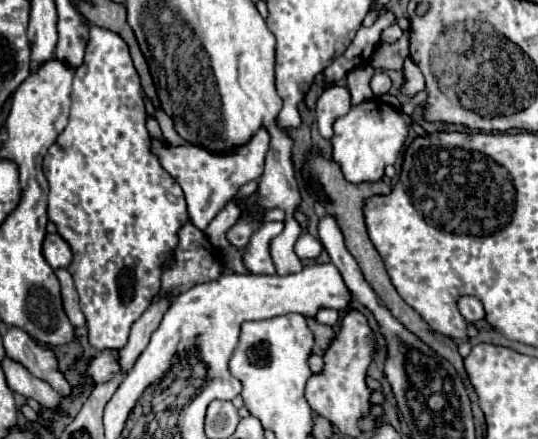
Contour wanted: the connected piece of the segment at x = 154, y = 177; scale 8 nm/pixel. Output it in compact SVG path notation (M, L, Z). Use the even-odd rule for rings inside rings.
M90 22L86 26L88 46L82 66L74 72L70 122L44 156L44 176L49 184L47 214L74 252L68 272L80 294L90 344L96 350L122 350L128 342L132 322L144 314L160 292L164 262L178 246L178 230L188 222L188 212L180 184L150 152L152 140L146 130L142 86L126 42L110 30L92 26Z

